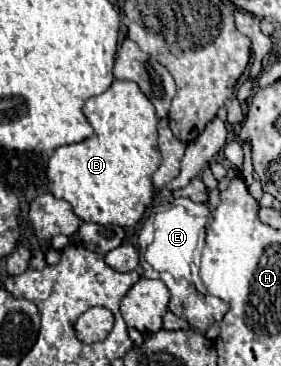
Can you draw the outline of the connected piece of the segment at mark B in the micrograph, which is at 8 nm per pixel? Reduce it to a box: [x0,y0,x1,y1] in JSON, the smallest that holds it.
[47,80,161,226]

